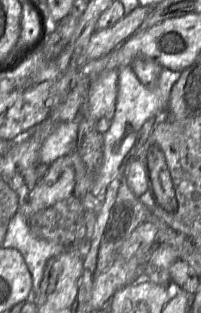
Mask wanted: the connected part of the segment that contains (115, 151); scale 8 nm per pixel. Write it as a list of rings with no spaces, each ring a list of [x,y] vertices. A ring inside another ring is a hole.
[[[131,66],[119,68],[115,115],[108,131],[103,134],[103,161],[99,172],[95,174],[89,171],[76,150],[68,154],[75,169],[73,195],[76,198],[82,199],[85,194],[91,192],[97,199],[104,200],[109,184],[116,177],[123,160],[134,146],[142,125],[149,118],[165,118],[163,113],[167,110],[171,89],[180,75],[181,72],[162,68],[156,86],[148,89],[138,80]]]

